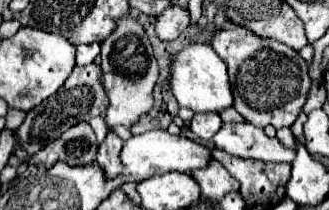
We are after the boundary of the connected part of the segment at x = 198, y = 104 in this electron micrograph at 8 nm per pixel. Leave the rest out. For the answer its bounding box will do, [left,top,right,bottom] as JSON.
[169,42,231,112]

